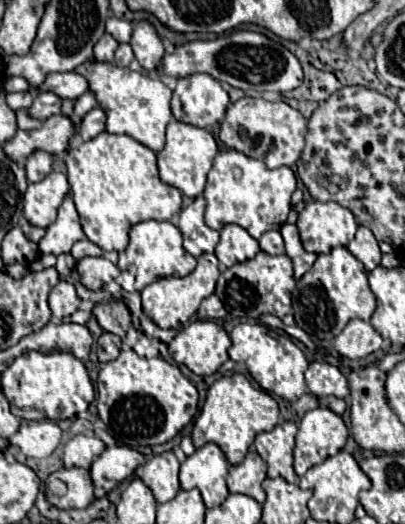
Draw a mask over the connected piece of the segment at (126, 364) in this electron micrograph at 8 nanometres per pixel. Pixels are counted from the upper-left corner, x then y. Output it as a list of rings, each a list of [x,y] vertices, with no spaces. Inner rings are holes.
[[[124,347],[118,359],[100,369],[96,385],[98,415],[120,445],[146,447],[166,443],[186,427],[198,411],[198,391],[182,375],[178,365],[170,365],[162,357],[138,357],[130,347]]]

